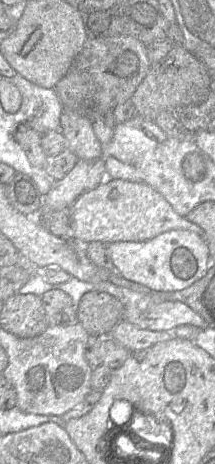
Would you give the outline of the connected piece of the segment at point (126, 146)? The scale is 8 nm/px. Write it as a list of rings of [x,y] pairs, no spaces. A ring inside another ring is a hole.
[[[135,115],[124,123],[116,124],[111,142],[103,148],[103,157],[115,157],[137,168],[144,156],[167,138],[154,121]]]

